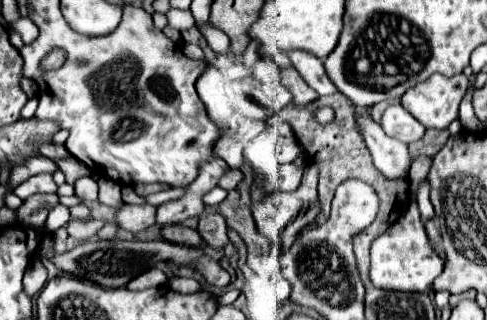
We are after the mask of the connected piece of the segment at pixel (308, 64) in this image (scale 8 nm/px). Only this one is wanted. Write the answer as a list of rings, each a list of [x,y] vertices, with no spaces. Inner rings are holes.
[[[290,52],[288,54],[294,68],[300,72],[300,76],[306,80],[310,88],[314,88],[320,96],[324,94],[336,94],[338,88],[332,84],[332,80],[326,76],[324,62],[316,56],[310,56],[308,52]]]

